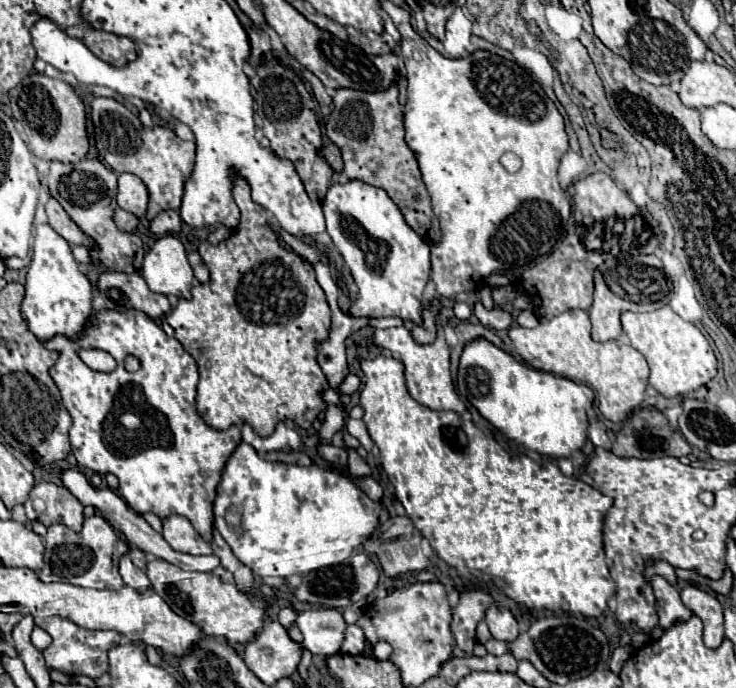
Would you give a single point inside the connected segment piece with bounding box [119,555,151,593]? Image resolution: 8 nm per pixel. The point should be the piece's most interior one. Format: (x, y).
(134, 577)

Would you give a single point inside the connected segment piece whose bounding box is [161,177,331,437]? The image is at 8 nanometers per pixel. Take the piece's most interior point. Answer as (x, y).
(255, 324)

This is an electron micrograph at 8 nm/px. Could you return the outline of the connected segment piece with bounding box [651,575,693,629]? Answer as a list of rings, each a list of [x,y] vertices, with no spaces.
[[[655,575],[651,579],[653,593],[655,593],[655,607],[659,615],[659,625],[661,629],[673,627],[677,621],[687,621],[693,613],[683,605],[679,597],[679,589],[669,585],[663,577]]]

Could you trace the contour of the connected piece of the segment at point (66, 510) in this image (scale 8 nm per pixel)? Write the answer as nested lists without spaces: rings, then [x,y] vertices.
[[[41,481],[31,489],[29,499],[37,513],[35,519],[43,525],[49,527],[55,523],[63,523],[75,533],[81,531],[83,505],[81,501],[77,501],[77,497],[73,497],[73,493],[69,493],[69,489],[49,481]]]

